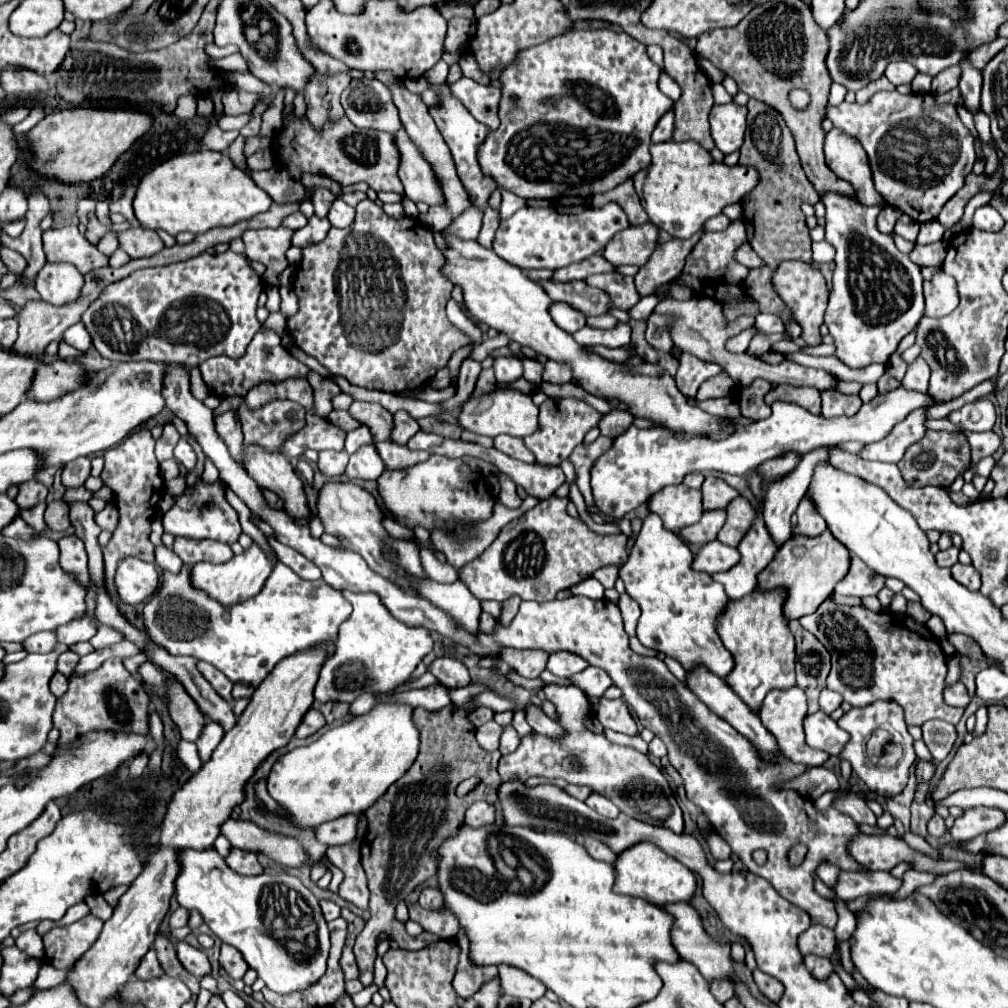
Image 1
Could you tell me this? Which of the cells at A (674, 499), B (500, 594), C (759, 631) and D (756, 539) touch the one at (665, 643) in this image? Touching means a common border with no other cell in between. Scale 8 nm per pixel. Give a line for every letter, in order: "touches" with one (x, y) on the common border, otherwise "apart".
A: touches (662, 523)
B: touches (625, 561)
C: touches (723, 643)
D: touches (722, 586)

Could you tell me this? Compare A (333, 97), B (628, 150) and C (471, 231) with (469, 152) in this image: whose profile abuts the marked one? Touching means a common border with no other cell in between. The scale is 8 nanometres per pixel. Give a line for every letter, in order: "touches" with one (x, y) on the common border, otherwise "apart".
A: apart
B: touches (480, 166)
C: touches (478, 207)

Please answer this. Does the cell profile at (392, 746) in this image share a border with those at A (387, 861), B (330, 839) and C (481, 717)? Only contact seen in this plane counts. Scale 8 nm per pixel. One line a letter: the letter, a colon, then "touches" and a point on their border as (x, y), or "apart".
A: touches (410, 766)
B: touches (333, 819)
C: apart

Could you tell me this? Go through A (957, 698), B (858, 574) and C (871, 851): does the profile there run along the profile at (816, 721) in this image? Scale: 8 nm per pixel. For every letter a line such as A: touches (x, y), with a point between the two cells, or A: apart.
A: apart
B: apart
C: apart

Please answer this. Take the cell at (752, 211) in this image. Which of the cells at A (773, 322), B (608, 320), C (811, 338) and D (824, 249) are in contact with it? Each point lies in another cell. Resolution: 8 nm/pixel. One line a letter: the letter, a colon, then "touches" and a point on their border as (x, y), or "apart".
A: touches (776, 315)
B: apart
C: touches (777, 291)
D: touches (811, 253)

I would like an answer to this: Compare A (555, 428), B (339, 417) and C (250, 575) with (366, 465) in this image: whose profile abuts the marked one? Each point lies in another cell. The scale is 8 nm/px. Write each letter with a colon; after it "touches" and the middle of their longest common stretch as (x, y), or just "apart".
A: apart
B: apart
C: apart

